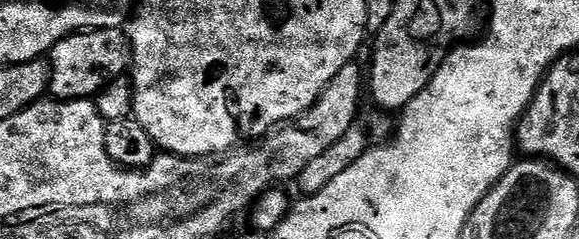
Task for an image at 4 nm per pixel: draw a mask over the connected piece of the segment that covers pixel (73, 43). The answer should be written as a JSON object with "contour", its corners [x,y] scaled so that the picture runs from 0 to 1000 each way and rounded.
{"contour":[[[211,117],[159,121],[124,138],[97,180],[85,226],[88,276],[86,402],[111,423],[157,414],[192,339],[223,289],[223,155]]]}

